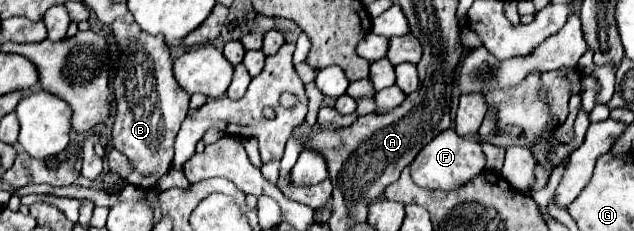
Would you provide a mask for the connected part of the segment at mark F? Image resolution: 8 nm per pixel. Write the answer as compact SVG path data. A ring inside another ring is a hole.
M446 129L440 135L436 135L424 149L416 155L416 159L410 165L410 175L416 185L428 187L428 189L442 189L452 191L474 179L484 171L486 157L482 153L482 145L476 143L474 137L460 137L454 133L454 129Z

